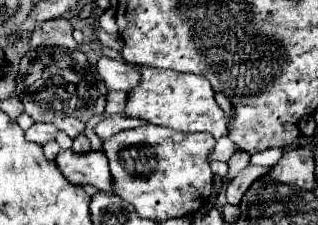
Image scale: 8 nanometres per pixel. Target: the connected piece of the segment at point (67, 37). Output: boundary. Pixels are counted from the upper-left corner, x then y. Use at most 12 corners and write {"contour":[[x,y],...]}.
{"contour":[[64,18],[46,20],[28,44],[78,48]]}

